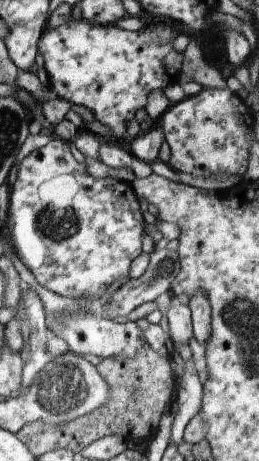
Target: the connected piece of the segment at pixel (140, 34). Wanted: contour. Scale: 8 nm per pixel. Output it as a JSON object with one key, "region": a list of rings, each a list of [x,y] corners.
{"region":[[[70,19],[55,29],[47,29],[39,38],[39,60],[49,77],[50,91],[57,93],[61,99],[83,105],[93,112],[96,121],[110,129],[111,135],[105,139],[121,140],[127,133],[128,124],[134,119],[135,113],[145,109],[150,93],[162,91],[172,83],[180,81],[183,69],[183,51],[178,52],[173,42],[181,33],[170,25],[154,25],[141,31],[131,31],[117,24],[95,25],[89,21]]]}

